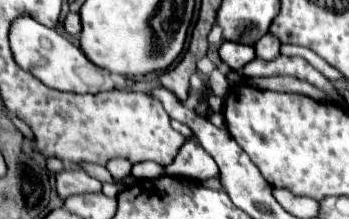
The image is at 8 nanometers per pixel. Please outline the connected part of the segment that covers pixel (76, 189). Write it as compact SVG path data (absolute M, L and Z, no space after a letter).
M65 169L57 173L57 193L63 199L79 193L97 193L97 191L101 191L101 183L81 169Z

